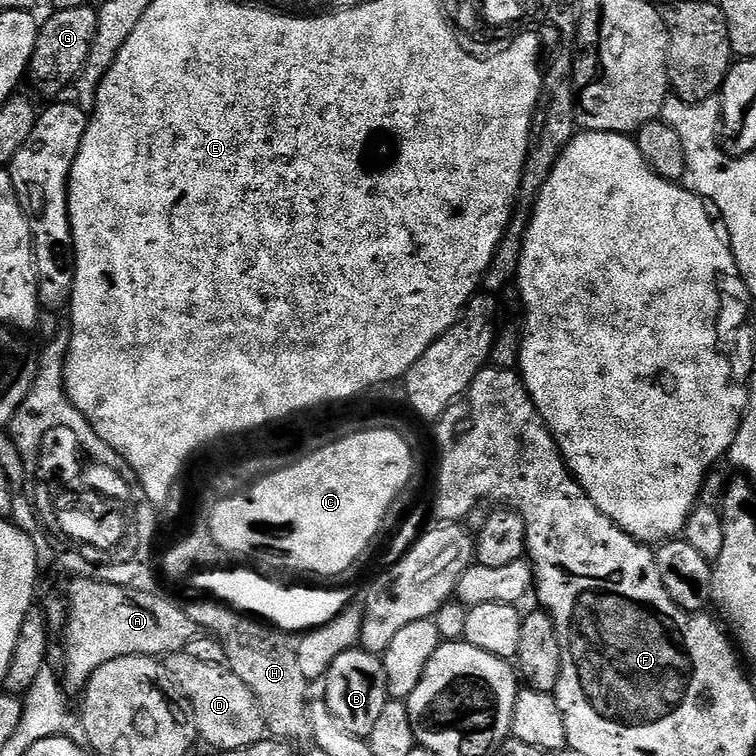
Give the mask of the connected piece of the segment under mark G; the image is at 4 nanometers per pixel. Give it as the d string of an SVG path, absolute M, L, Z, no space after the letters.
M78 6L77 8L71 8L70 10L56 10L51 13L53 16L49 18L48 21L41 23L39 25L37 34L36 34L36 48L32 52L32 63L30 65L30 80L32 76L32 80L36 83L36 88L41 92L44 96L52 96L48 98L54 98L54 96L61 92L72 80L73 82L79 77L80 71L84 69L86 66L86 62L88 61L88 55L90 54L90 50L92 49L92 43L94 42L94 34L96 33L96 27L98 26L98 12L95 7L92 6Z

